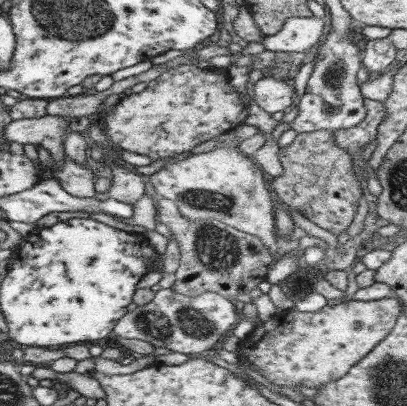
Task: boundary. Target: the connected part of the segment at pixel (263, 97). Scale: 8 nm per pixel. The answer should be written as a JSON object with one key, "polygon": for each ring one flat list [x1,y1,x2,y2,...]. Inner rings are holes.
{"polygon":[[262,77,254,84,257,104,270,115,281,112,297,100,293,83,276,77]]}

